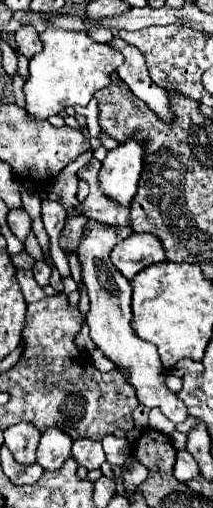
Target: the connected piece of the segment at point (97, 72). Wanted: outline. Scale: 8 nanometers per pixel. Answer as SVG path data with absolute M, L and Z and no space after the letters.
M47 29L41 33L43 51L29 59L29 77L23 85L25 109L31 119L47 119L67 107L87 105L91 97L111 83L109 75L123 63L123 55L103 43L95 43L85 31Z

